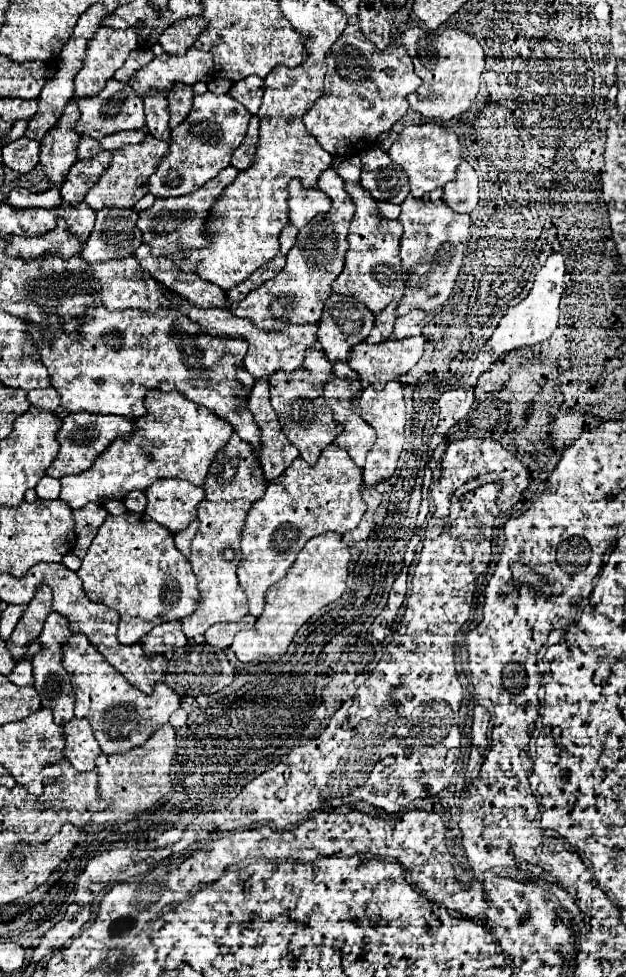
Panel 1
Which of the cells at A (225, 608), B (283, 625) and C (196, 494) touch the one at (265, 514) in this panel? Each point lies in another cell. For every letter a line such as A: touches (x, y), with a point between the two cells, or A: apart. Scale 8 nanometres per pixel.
A: touches (241, 549)
B: touches (292, 564)
C: apart

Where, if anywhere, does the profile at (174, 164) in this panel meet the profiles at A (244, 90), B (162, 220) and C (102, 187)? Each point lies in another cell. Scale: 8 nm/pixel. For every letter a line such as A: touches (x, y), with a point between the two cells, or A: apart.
A: touches (241, 104)
B: touches (194, 190)
C: touches (157, 166)

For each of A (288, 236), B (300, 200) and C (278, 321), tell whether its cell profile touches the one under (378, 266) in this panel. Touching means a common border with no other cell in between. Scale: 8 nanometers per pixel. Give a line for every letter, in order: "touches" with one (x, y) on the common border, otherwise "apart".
A: apart
B: apart
C: touches (346, 236)

